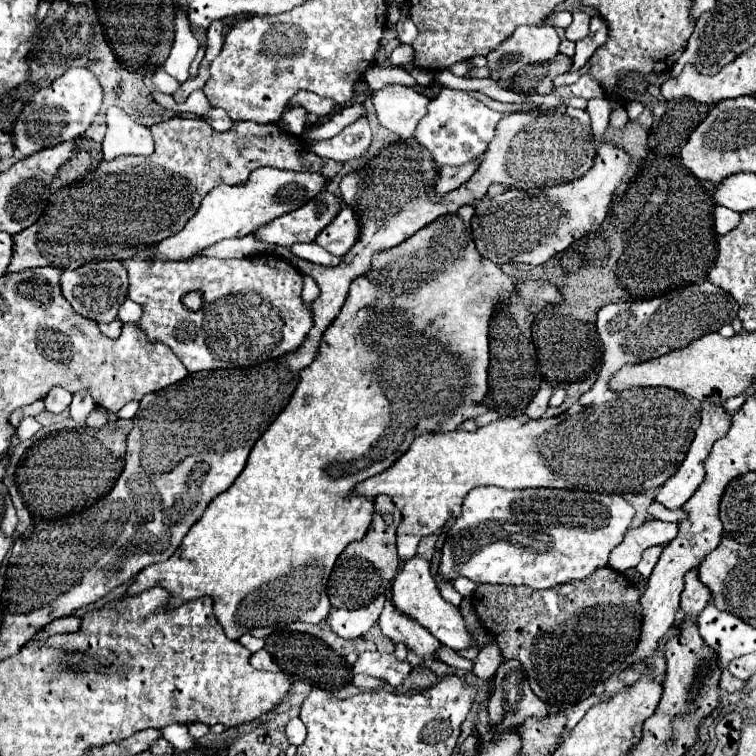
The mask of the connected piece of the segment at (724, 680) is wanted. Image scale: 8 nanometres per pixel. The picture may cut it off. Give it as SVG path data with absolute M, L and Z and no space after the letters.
M722 669L722 677L720 677L720 689L724 689L724 691L728 691L728 693L734 693L734 691L738 691L738 689L742 689L746 683L744 681L740 681L740 679L736 679L728 669Z

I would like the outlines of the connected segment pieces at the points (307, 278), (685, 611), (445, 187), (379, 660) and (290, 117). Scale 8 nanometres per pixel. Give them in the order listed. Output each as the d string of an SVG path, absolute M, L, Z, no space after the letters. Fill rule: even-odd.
M304 275L304 291L302 291L304 305L310 307L310 303L316 299L318 293L320 293L320 291L318 291L318 285L316 285L316 281L312 279L312 275Z
M696 569L688 571L684 577L684 591L680 597L682 615L694 619L708 605L708 601L710 601L710 591L708 591L708 587L704 587L700 583Z
M472 159L472 161L464 163L462 167L442 167L440 169L440 179L436 183L436 191L440 195L444 195L444 193L460 187L462 183L466 183L472 177L472 173L478 169L478 165L480 165L480 161Z
M362 653L354 663L354 673L366 673L370 677L380 677L388 681L392 687L398 687L404 677L410 673L412 665L408 661L396 659L392 653Z
M292 107L292 109L286 109L282 113L282 121L286 123L288 131L294 133L294 135L300 135L304 131L304 125L306 125L306 111L302 107Z

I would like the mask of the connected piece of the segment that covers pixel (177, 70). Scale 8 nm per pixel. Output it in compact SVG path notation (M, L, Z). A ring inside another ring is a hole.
M178 9L176 11L176 39L174 39L170 57L164 63L164 71L168 75L176 77L180 83L184 83L190 77L188 69L190 69L190 63L194 61L194 57L196 57L196 51L198 51L198 41L192 35L186 17Z

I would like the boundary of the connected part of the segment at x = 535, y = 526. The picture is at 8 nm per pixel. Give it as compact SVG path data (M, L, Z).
M474 487L462 505L460 517L448 531L442 547L442 563L438 573L444 579L460 575L476 583L492 585L526 585L530 589L550 589L574 579L588 577L594 569L608 565L610 551L622 541L634 517L632 505L622 495L590 493L580 489L500 489Z

